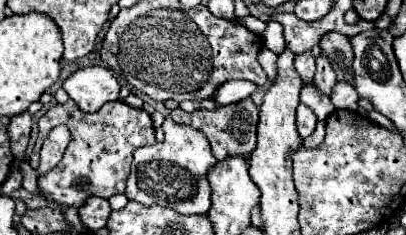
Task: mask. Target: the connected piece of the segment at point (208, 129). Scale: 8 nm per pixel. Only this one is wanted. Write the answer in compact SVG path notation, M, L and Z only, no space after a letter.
M241 99L241 103L233 103L233 105L221 105L213 111L199 109L199 111L193 111L193 113L185 113L181 109L175 109L175 111L171 111L171 119L179 125L189 125L193 129L203 131L203 135L209 139L211 153L215 155L217 161L223 161L229 155L249 157L249 153L255 149L259 109L251 99Z

